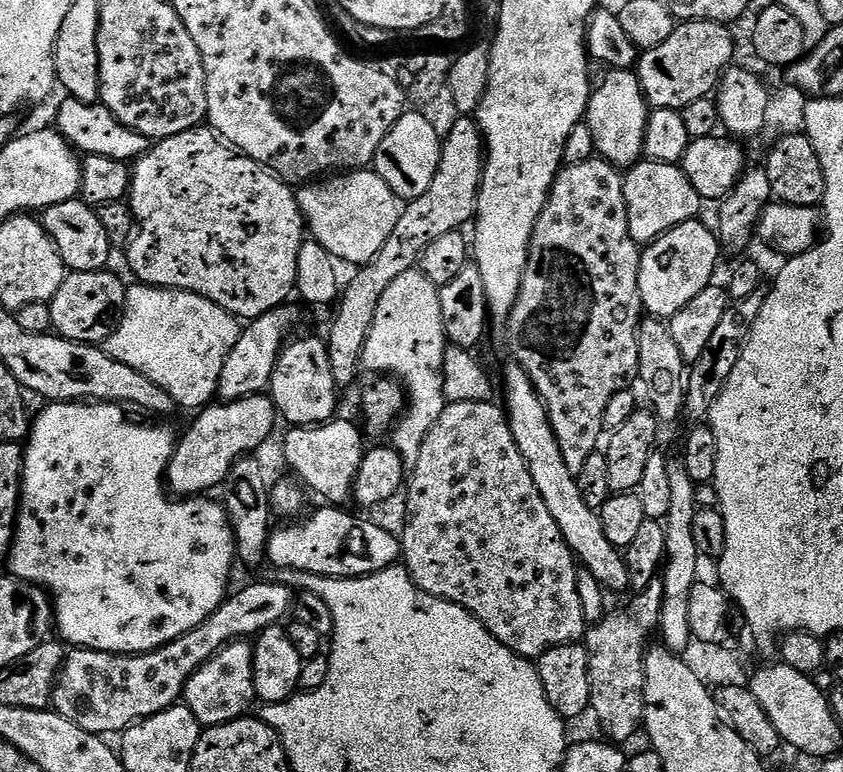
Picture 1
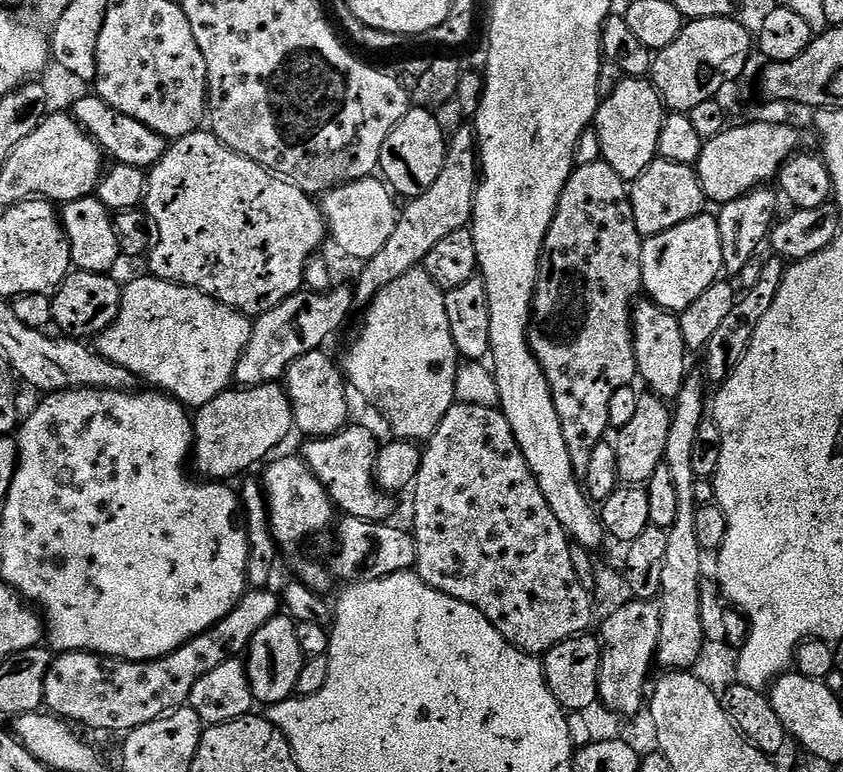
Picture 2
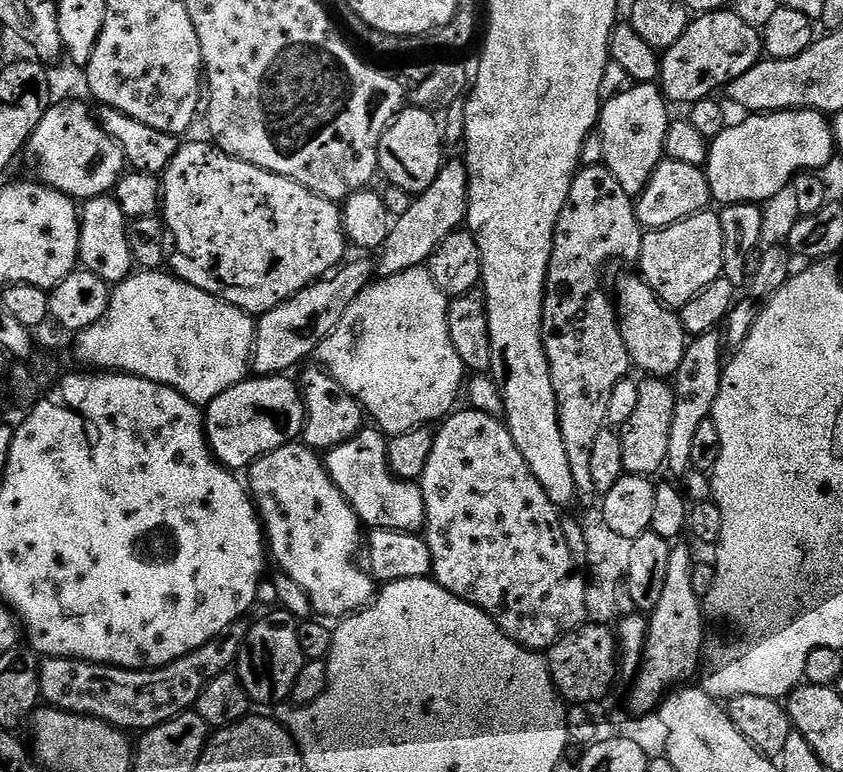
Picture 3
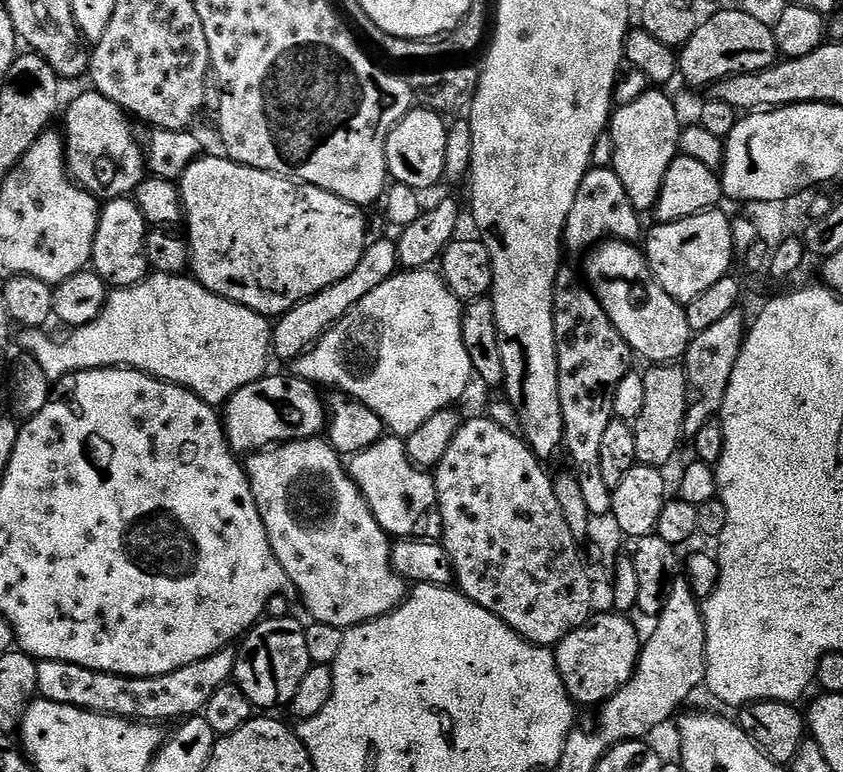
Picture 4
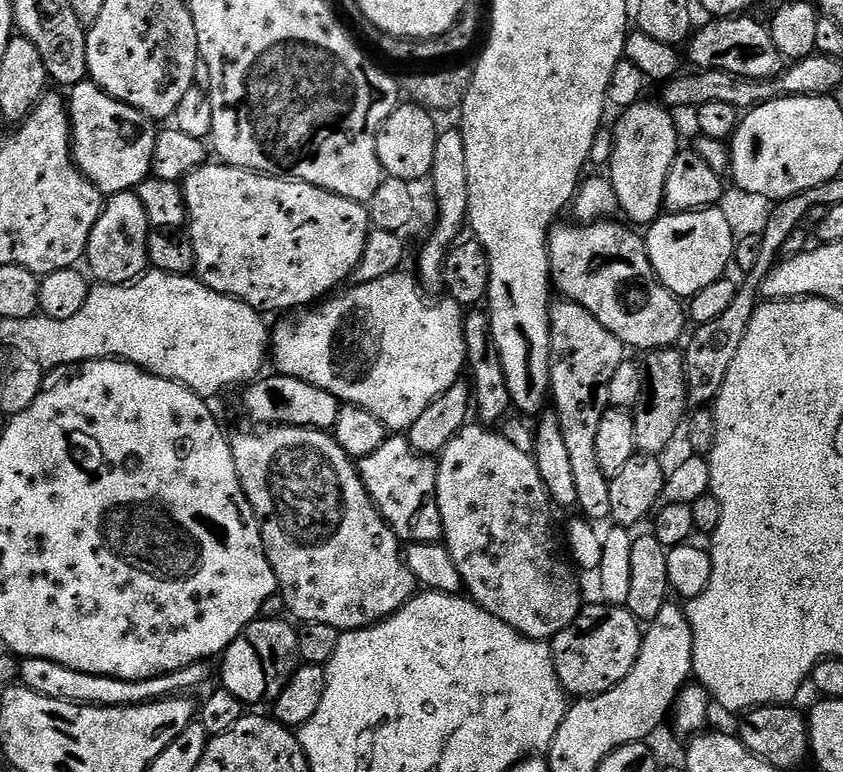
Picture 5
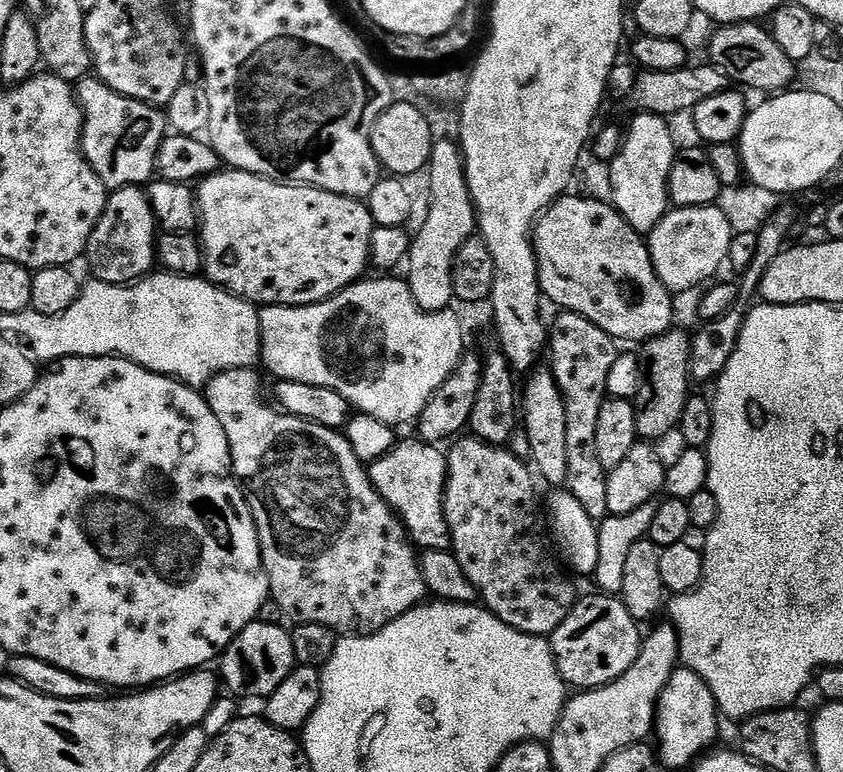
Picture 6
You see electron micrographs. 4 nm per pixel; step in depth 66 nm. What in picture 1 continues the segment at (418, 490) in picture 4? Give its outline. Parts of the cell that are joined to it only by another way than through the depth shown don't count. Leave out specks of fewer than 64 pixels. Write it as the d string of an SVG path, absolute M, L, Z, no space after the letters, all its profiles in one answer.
M333 418L326 424L292 426L286 436L286 462L291 475L296 475L293 477L309 493L317 492L324 499L321 501L332 506L344 506L348 499L353 499L356 475L366 451L366 443L360 437L361 425L340 419Z

